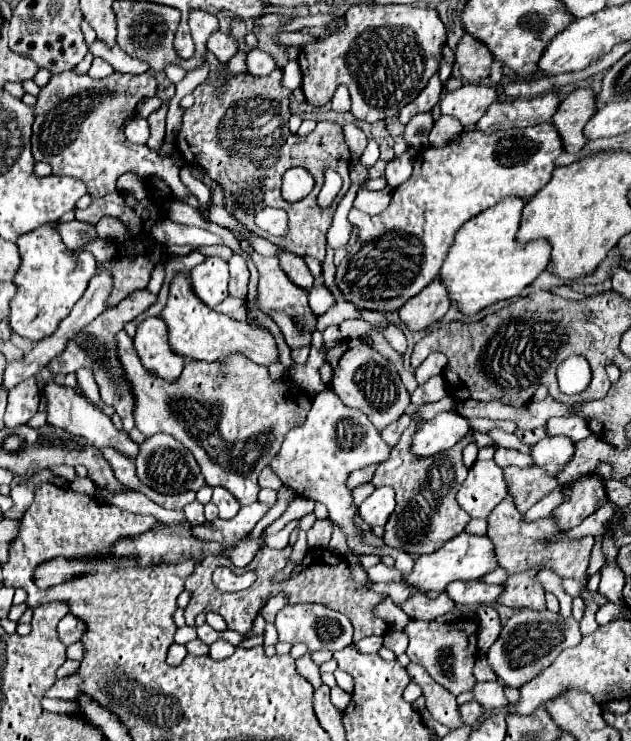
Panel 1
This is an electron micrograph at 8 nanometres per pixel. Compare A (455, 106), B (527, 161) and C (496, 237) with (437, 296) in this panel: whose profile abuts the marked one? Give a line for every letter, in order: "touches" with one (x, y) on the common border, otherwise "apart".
A: apart
B: touches (422, 289)
C: touches (446, 290)

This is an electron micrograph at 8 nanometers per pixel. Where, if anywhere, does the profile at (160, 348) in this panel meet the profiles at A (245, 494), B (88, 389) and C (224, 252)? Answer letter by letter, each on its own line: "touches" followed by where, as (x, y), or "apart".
A: touches (150, 371)
B: apart
C: apart

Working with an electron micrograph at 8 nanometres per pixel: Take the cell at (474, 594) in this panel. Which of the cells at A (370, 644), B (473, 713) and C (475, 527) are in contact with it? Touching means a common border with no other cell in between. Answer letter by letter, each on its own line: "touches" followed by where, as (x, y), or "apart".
A: apart
B: apart
C: apart

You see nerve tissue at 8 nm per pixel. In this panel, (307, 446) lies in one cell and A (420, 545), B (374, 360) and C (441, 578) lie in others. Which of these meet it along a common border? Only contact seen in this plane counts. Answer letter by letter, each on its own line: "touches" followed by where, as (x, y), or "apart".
A: touches (401, 550)
B: touches (354, 407)
C: touches (412, 567)

